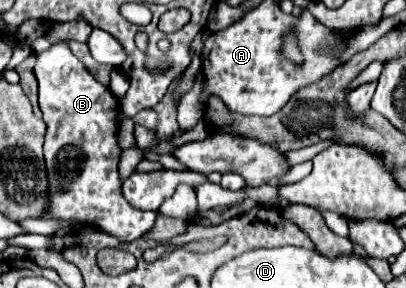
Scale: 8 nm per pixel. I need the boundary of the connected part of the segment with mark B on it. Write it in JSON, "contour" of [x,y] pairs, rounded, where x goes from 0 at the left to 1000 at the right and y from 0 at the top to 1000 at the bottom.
{"contour":[[[143,149],[94,184],[84,253],[99,295],[99,378],[118,434],[108,545],[123,622],[123,719],[108,753],[192,760],[300,837],[345,830],[374,795],[387,736],[325,726],[315,698],[296,691],[291,559],[300,517],[291,510],[291,344],[207,240],[167,149]]]}

